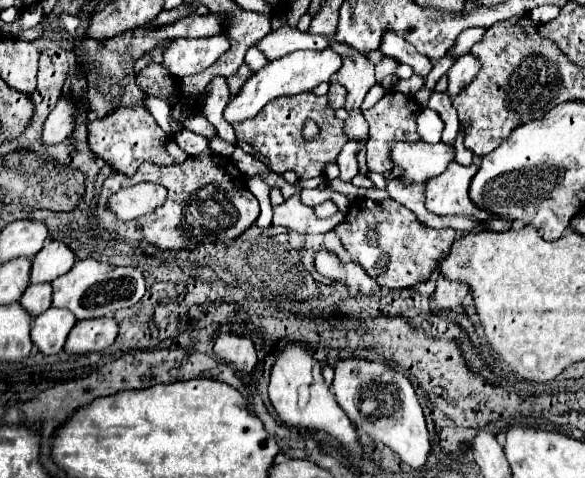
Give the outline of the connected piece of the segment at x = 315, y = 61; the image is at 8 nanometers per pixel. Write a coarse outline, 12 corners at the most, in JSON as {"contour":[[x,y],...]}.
{"contour":[[333,48],[269,62],[229,100],[229,124],[309,92],[343,64]]}

